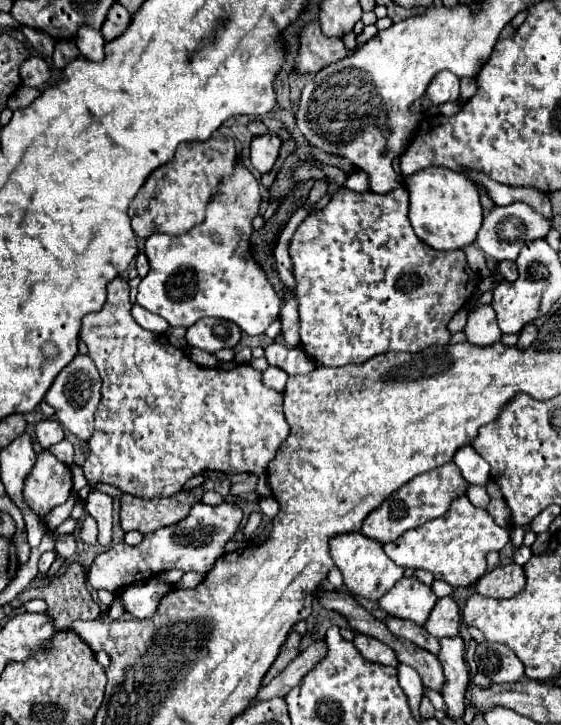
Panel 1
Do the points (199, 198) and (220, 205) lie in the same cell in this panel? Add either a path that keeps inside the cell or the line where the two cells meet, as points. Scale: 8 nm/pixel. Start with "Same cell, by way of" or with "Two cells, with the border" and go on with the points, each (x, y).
Two cells, with the border (194, 226), (198, 226), (205, 221), (207, 206), (213, 199), (213, 196), (216, 195), (222, 179), (226, 178)

